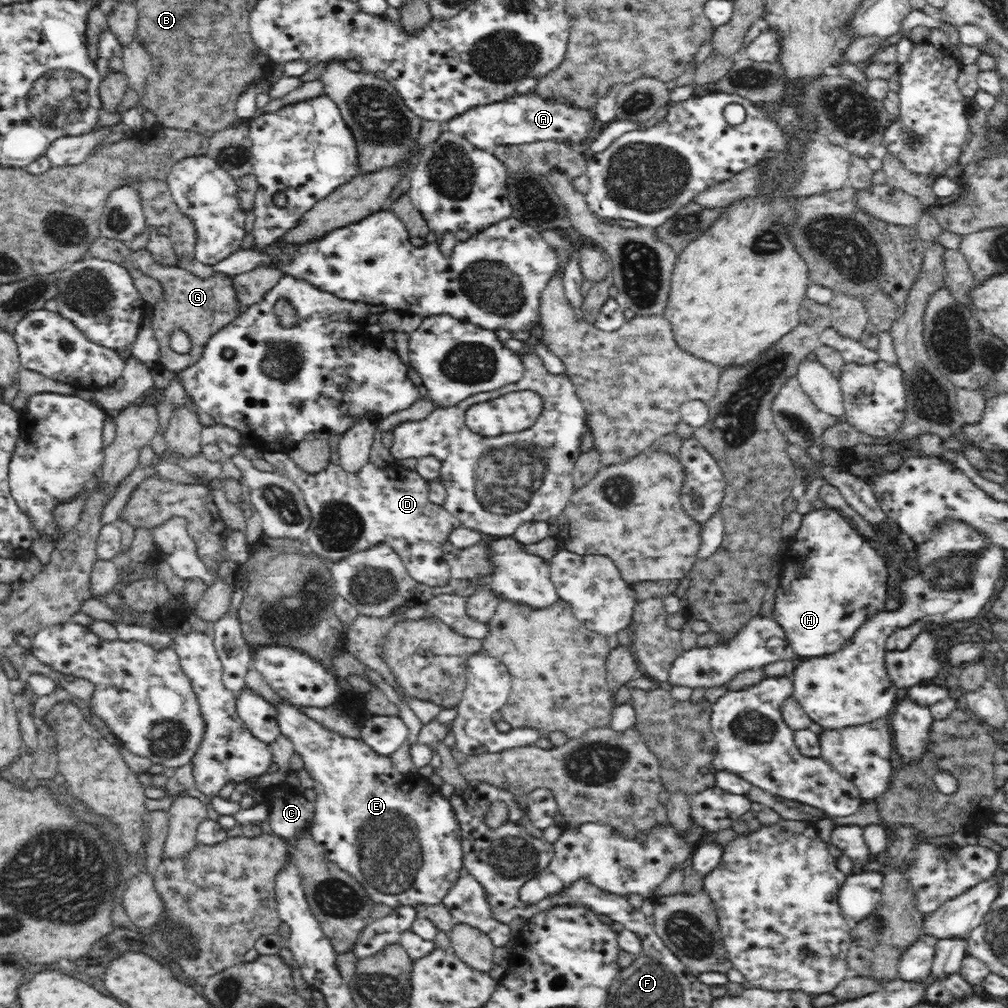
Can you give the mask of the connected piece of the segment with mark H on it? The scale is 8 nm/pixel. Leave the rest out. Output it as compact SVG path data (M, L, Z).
M822 507L806 512L798 530L787 541L792 547L786 549L782 556L782 580L776 590L776 604L771 620L780 624L799 659L835 654L854 638L865 623L886 611L890 582L888 564L877 546L852 527L835 509Z

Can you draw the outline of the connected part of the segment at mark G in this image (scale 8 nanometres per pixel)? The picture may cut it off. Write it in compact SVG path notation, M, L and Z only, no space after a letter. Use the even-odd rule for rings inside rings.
M146 249L133 252L130 265L162 283L164 296L158 304L153 306L151 322L156 340L162 350L162 360L159 365L161 368L177 373L198 362L208 338L220 328L224 328L236 320L244 310L233 276L212 271L211 275L207 277L199 277L180 266L172 267L160 264ZM175 328L184 329L192 337L192 350L188 354L178 354L170 348L169 336Z

